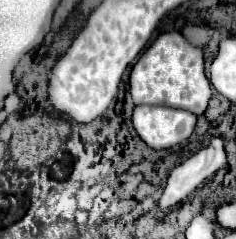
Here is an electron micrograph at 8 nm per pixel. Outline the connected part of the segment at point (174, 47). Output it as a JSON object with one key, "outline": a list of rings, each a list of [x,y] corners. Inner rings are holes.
{"outline":[[[177,31],[161,33],[133,65],[129,89],[135,105],[165,105],[203,115],[211,97],[211,83],[203,67],[203,49],[191,45]]]}

